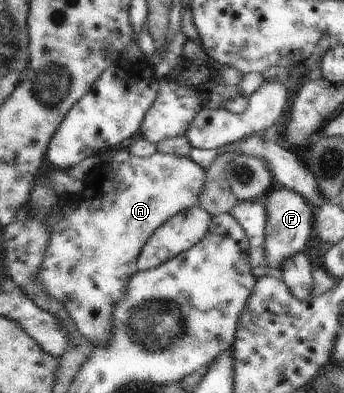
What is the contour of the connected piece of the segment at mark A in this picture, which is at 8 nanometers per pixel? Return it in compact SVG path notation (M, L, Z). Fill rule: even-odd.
M158 152L150 158L131 157L126 162L97 164L84 178L83 190L71 197L73 206L62 206L63 200L60 198L52 210L54 214L48 218L52 226L50 242L42 266L32 278L33 285L46 290L50 297L65 306L80 334L88 338L94 348L104 346L114 334L114 308L124 296L130 278L138 271L137 258L148 238L172 216L198 205L205 178L206 170L192 159Z

